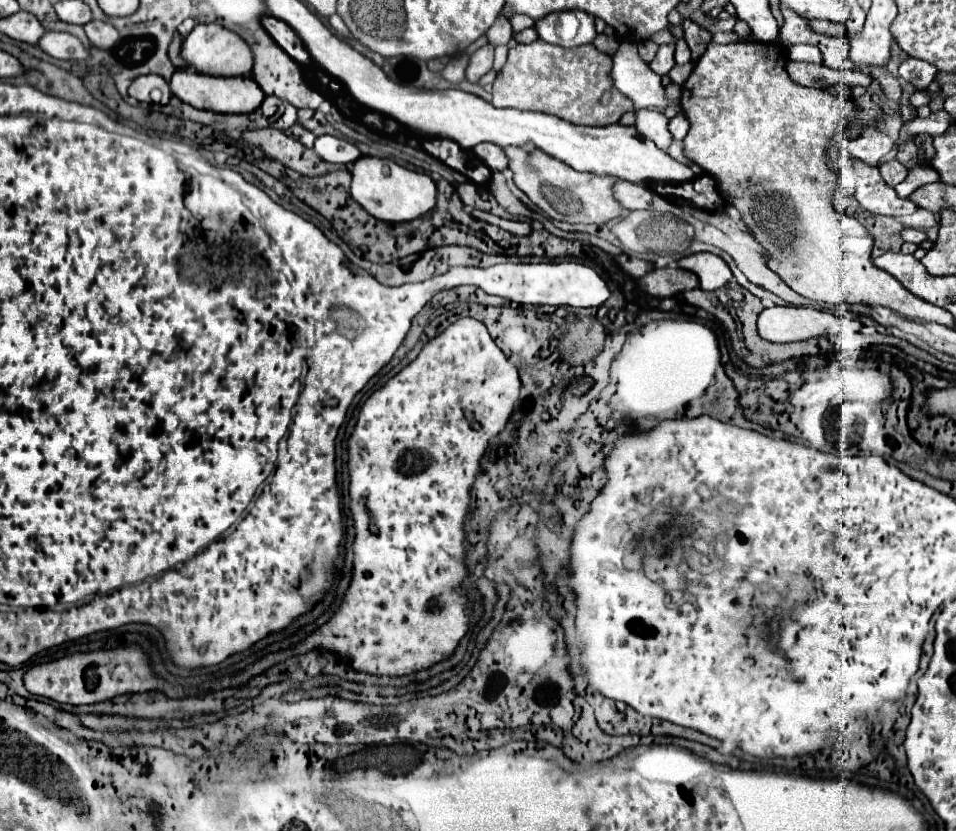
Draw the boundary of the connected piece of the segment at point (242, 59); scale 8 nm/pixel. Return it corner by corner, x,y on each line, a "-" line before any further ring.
199,23
193,27
193,31
187,35
181,47
181,57
197,71
197,73
211,73
219,77
235,77
245,75
253,69
253,53
249,45
229,29
217,25
217,23

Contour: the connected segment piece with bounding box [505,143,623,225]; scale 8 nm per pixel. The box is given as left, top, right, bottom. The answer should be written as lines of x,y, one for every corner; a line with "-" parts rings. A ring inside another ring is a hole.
527,143
521,147
507,147
505,149
509,157
509,169
515,173
513,181
519,189
527,193
527,197
545,211
551,219
557,221
569,221
569,223
607,223
611,219
617,219
623,209
613,197
613,177
609,175
597,175
597,173
581,173
569,167
567,163
547,155
545,151
537,149
535,145

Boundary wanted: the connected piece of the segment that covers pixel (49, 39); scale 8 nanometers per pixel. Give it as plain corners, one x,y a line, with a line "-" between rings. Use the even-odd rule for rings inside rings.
49,31
45,33
39,43
37,43
47,55
55,57
55,59
73,59
73,61
79,61
79,59
87,59
89,53
85,51
83,43
69,35
69,33
55,33
55,31

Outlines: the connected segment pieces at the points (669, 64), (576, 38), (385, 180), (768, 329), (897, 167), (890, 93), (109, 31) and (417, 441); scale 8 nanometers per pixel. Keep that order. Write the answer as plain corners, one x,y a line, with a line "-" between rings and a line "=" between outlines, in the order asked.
675,43
671,45
661,45
655,59
649,63
649,67
659,73
659,75
667,75
675,65
=
553,13
551,17
545,17
545,21
537,21
535,27
541,41
561,47
593,43
597,37
593,17
589,17
589,13
=
359,157
351,167
351,197
373,217
387,223
411,221
435,207
435,181
423,173
409,171
395,161
379,157
=
769,307
759,315
759,335
775,343
837,335
841,319
813,307
=
897,159
884,163
879,167
879,170
885,183
891,187
901,183
908,174
908,170
902,164
898,164
=
869,69
869,71
865,71
865,73
869,73
871,77
877,77
877,79
879,79
879,83
881,83
885,95
887,95
891,101
899,101
903,89
901,89
901,85
899,85
897,79
893,79
891,75
885,73
885,69
=
89,21
85,25
85,33
87,33
89,41
99,49
111,49
119,39
117,29
103,21
=
461,317
459,321
451,323
443,333
439,333
437,337
433,337
431,341
425,343
425,347
421,349
421,353
417,355
415,361
411,361
403,371
399,371
393,379
389,379
381,389
377,389
361,407
359,411
359,419
357,425
347,441
347,453
349,453
349,497
351,497
351,515
353,515
353,527
355,527
355,541
353,541
353,571
351,571
351,583
345,591
345,597
339,605
339,609
335,611
335,615
321,625
317,631
313,631
311,635
307,635
303,641
299,641
297,645
285,649
285,651
277,651
277,653
269,653
261,659
257,659
255,663
251,663
249,667
245,667
243,671
235,673
235,675
227,675
219,681
219,689
221,687
235,687
235,685
243,685
247,683
253,675
263,673
267,667
271,667
273,663
285,661
287,657
299,655
299,653
307,653
315,647
323,647
329,651
337,651
341,655
341,659
351,661
351,665
355,669
363,669
367,673
379,673
379,675
405,675
417,669
427,669
429,665
449,657
453,653
453,649
459,645
461,637
467,633
467,625
469,625
469,611
467,611
467,599
459,593
459,585
463,581
463,577
467,575
467,565
465,565
465,531
463,531
463,521
465,515
469,511
469,487
475,481
475,473
479,471
479,459
485,453
489,439
493,435
497,435
511,411
513,405
519,397
519,373
517,369
507,361
507,357
501,353
501,349
493,343
487,327
473,319
473,317

